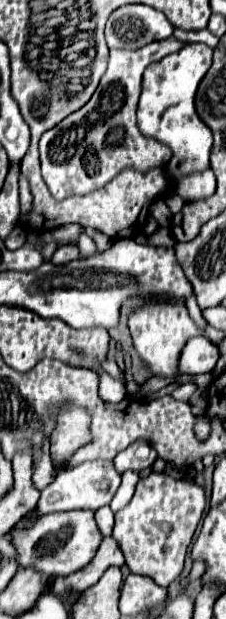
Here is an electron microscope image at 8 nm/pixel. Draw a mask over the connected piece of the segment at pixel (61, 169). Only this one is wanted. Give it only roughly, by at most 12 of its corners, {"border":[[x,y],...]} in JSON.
{"border":[[166,38],[110,50],[88,104],[40,138],[42,178],[64,200],[124,168],[164,166],[140,134],[144,68],[178,52]]}

